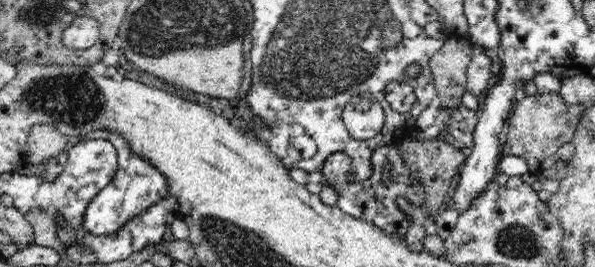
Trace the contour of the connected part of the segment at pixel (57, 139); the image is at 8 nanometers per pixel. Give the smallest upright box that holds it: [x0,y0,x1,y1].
[26,124,67,166]

